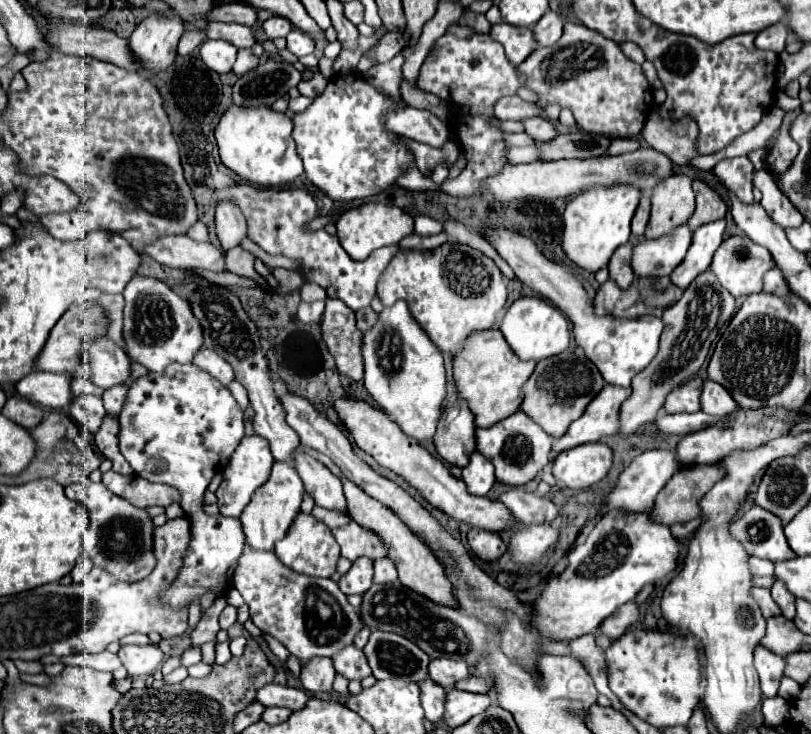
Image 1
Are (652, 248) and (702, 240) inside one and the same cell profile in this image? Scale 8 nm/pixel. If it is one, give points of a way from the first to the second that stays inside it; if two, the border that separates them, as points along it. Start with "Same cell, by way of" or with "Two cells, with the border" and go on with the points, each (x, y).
Two cells, with the border (670, 276), (674, 272), (675, 267), (680, 265), (681, 261), (686, 257), (692, 243), (692, 232)

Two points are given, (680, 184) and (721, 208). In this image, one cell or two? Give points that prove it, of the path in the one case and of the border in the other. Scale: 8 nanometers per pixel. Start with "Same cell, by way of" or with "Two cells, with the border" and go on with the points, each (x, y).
Two cells, with the border (687, 222), (687, 219), (691, 217), (696, 207), (696, 193), (695, 190), (692, 188), (692, 182), (694, 181), (694, 179)

